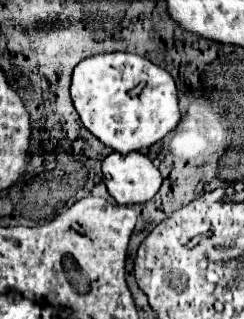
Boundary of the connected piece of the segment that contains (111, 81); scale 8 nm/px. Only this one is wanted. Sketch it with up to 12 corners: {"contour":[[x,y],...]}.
{"contour":[[138,54],[82,60],[82,124],[120,154],[180,122],[172,76]]}

